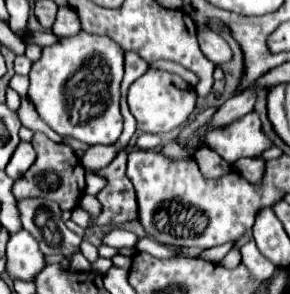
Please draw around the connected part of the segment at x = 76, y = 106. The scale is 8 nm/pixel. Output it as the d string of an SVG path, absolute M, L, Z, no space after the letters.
M80 32L42 50L42 58L32 64L28 98L40 118L60 136L88 146L114 144L124 124L118 106L122 76L124 50L108 36Z

